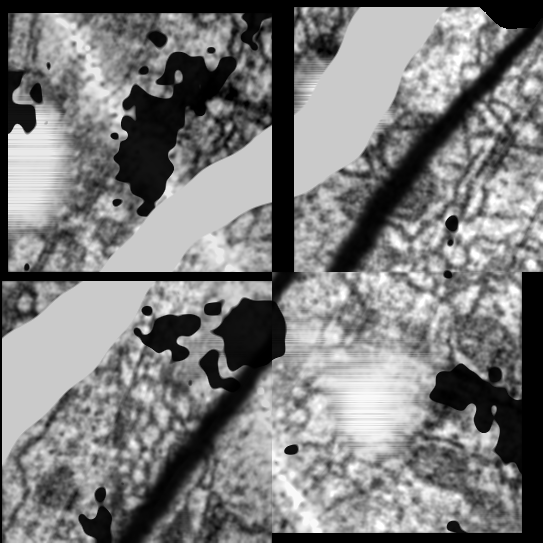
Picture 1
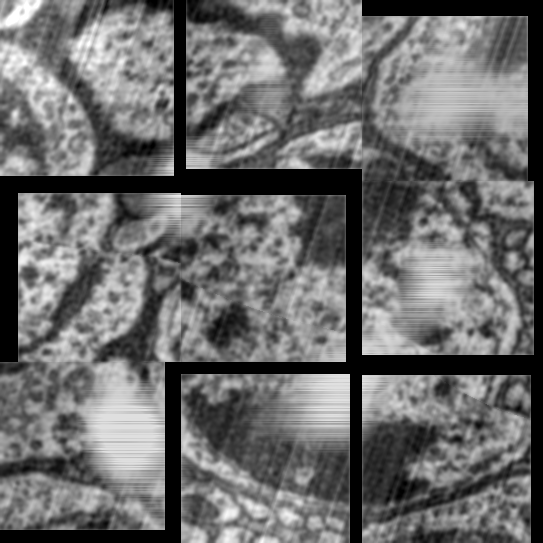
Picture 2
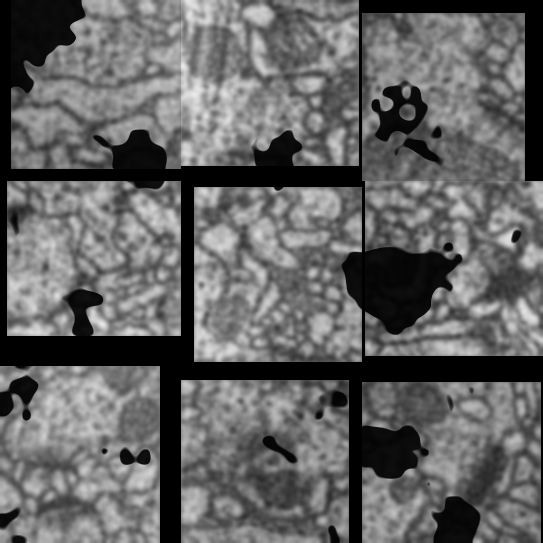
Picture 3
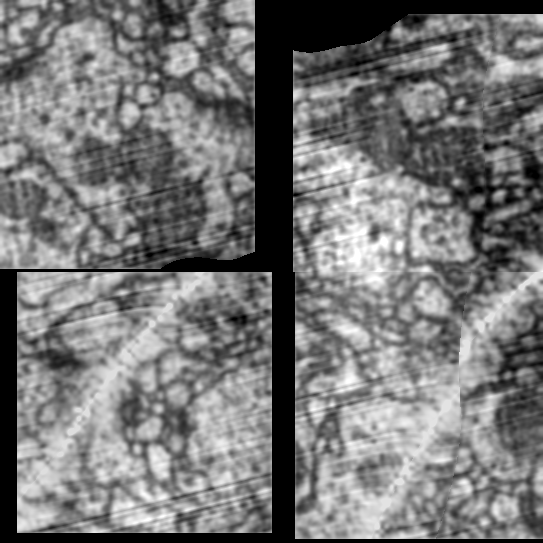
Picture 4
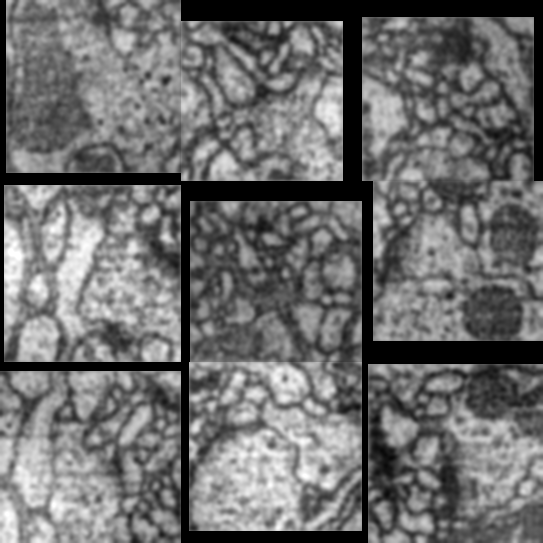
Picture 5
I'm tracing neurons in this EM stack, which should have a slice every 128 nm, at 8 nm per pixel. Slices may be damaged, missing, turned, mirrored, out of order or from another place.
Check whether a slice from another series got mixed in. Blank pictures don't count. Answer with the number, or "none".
2

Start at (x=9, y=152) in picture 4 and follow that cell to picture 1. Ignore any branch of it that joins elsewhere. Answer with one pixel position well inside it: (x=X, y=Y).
(x=463, y=301)

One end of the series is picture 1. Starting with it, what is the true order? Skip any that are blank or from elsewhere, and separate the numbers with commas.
1, 3, 5, 4

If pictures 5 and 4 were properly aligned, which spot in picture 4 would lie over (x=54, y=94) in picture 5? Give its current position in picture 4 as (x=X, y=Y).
(x=349, y=128)

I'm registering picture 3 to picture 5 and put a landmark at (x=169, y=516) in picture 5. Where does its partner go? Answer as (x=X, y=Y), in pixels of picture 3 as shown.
(x=15, y=331)

